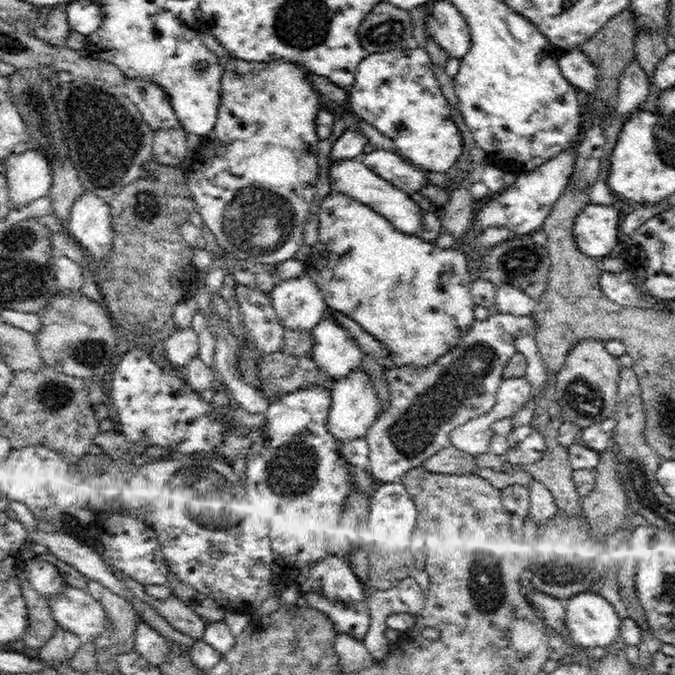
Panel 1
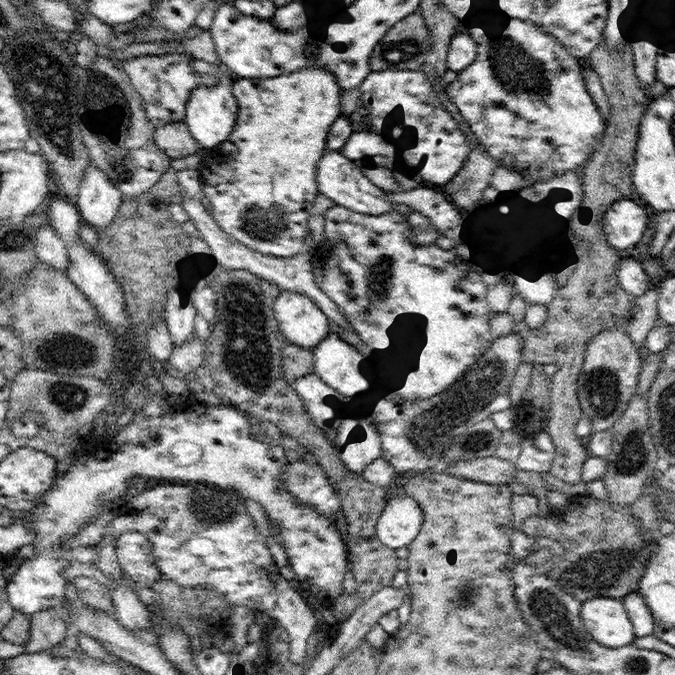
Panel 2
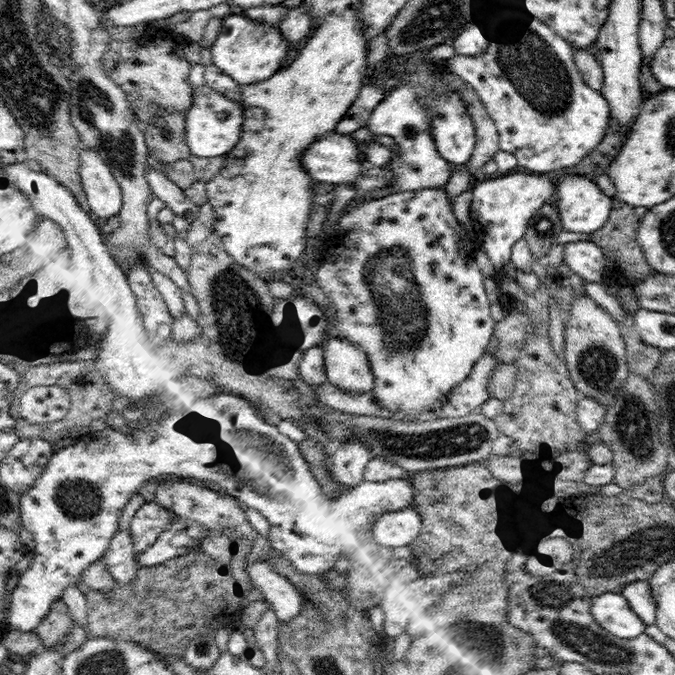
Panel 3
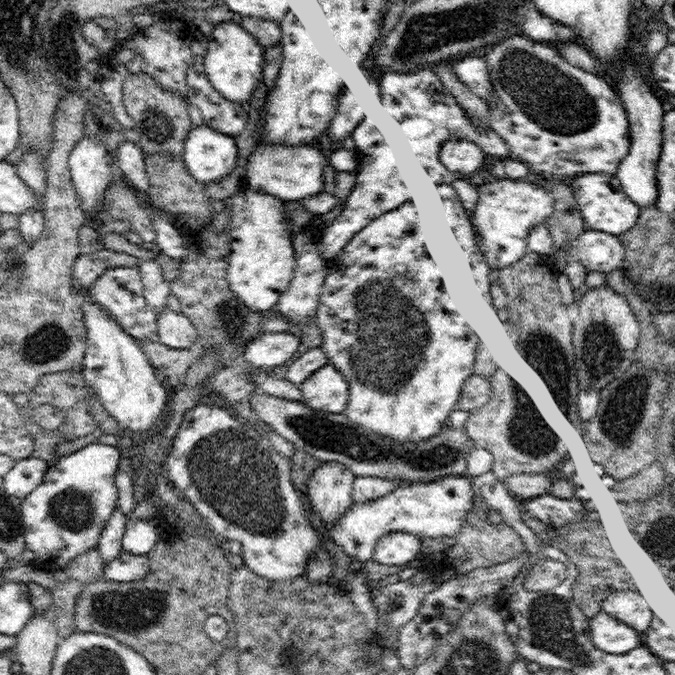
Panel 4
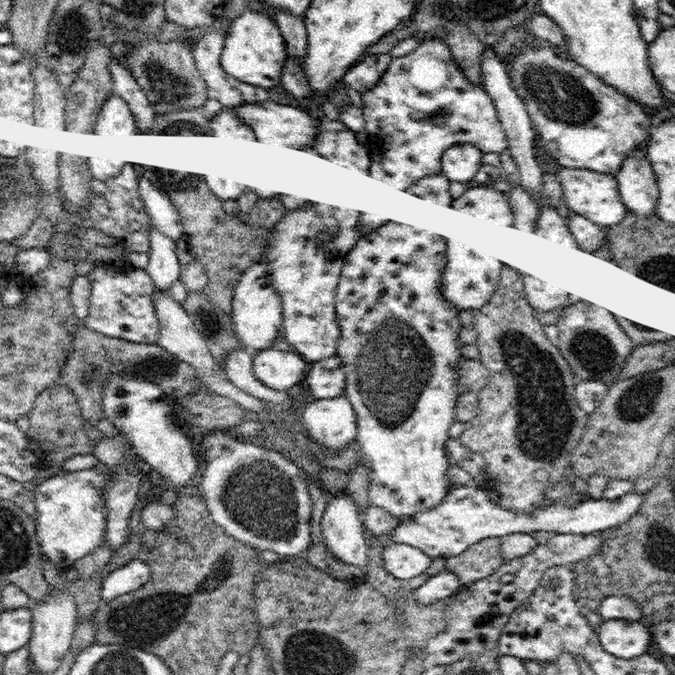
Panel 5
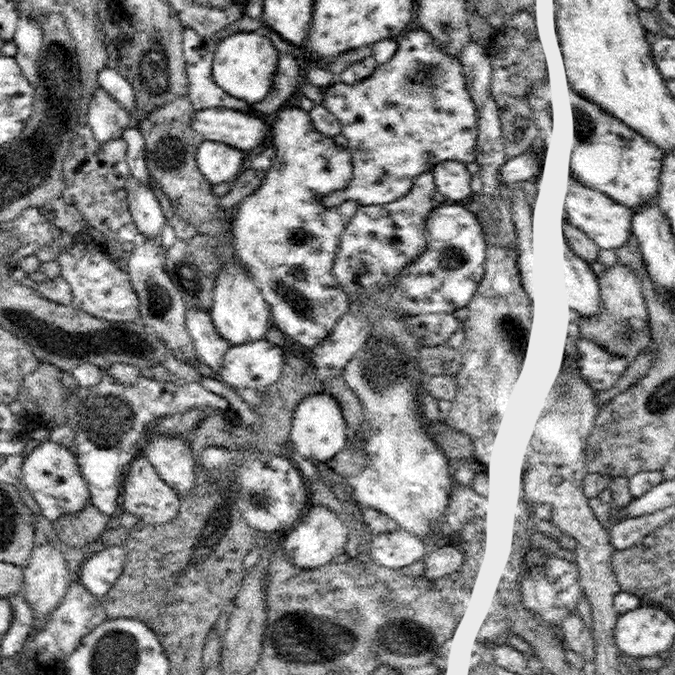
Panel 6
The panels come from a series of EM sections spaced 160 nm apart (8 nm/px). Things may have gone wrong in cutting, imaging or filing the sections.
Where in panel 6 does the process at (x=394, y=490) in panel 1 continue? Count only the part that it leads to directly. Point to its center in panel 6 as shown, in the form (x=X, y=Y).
(x=394, y=550)

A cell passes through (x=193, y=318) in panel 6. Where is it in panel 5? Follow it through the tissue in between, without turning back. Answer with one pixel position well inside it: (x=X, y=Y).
(x=238, y=366)

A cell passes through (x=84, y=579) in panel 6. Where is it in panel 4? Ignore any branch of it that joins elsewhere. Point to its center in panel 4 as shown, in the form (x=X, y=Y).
(x=129, y=568)

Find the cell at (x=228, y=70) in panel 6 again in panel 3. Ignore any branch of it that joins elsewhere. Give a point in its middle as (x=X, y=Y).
(x=249, y=51)

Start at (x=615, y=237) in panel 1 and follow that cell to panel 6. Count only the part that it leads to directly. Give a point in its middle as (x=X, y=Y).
(x=608, y=224)

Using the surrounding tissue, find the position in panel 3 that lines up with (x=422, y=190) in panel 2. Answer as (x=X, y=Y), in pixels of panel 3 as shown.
(x=437, y=167)

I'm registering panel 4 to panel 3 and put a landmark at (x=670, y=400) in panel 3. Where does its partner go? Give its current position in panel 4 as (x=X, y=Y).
(x=663, y=409)

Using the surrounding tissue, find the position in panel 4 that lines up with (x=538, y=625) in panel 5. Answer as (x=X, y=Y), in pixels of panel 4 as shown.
(x=536, y=622)

